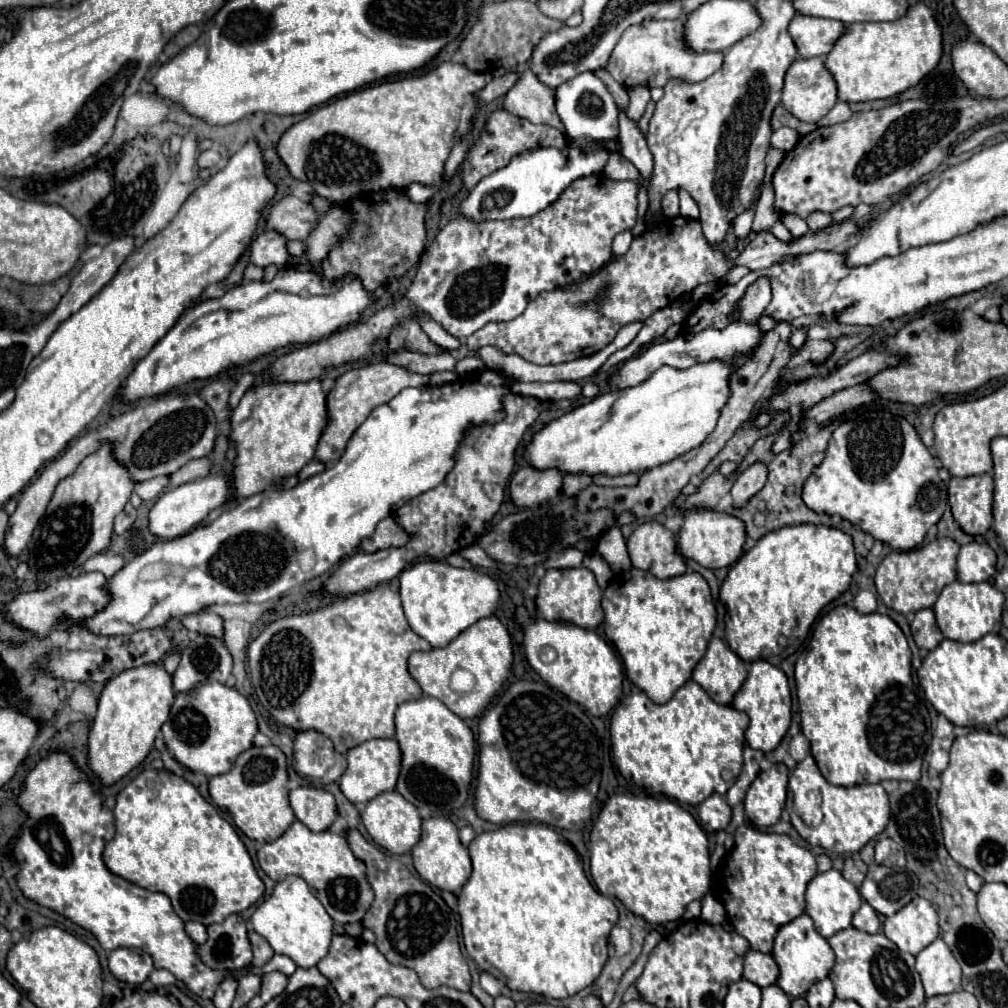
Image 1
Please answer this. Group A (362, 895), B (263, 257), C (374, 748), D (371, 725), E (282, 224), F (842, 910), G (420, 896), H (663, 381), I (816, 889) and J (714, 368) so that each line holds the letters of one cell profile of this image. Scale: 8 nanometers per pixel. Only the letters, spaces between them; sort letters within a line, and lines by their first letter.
A
B
C
D
E
F I
G
H J

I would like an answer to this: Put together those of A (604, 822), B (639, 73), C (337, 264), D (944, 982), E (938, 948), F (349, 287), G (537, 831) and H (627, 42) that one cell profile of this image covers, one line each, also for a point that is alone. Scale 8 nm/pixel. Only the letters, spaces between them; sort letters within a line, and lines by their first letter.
A
B H
C
D E
F
G

